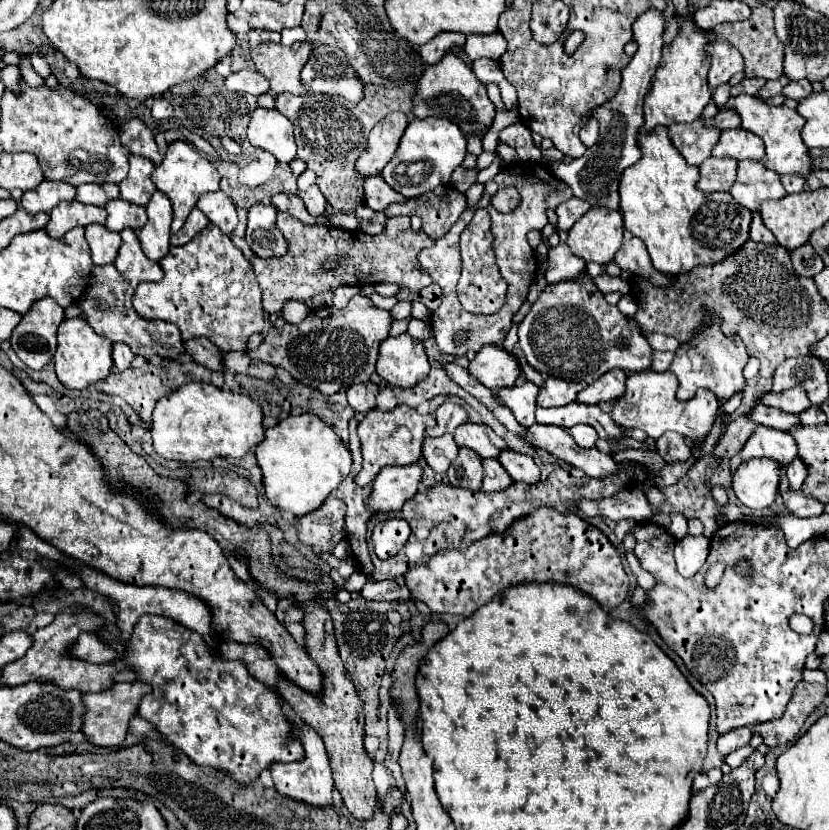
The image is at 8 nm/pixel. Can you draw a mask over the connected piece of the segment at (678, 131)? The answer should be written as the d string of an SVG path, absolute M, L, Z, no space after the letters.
M701 119L689 125L675 123L673 127L669 127L671 143L689 165L701 165L707 157L711 157L711 147L717 143L719 135L719 129L705 127Z

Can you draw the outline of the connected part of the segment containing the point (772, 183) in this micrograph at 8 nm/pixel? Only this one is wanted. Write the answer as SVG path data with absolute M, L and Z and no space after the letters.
M739 161L737 179L729 191L737 203L751 211L759 211L767 199L781 199L787 191L781 187L779 175L765 169L761 161Z

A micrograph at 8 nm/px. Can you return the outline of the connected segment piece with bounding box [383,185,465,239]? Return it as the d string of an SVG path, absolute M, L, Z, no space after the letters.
M447 185L447 187L437 187L437 191L429 191L429 195L419 195L417 199L409 199L403 205L387 207L383 213L387 217L417 215L423 221L423 231L431 239L439 239L455 225L455 221L463 211L465 211L465 195Z

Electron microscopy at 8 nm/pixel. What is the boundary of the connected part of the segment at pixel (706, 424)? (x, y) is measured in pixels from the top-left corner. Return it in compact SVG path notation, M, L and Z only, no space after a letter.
M645 371L635 373L627 377L625 393L613 401L601 401L599 407L613 417L613 421L625 429L641 429L651 439L659 439L665 431L675 431L685 437L691 437L693 441L697 437L703 437L711 431L715 413L719 409L717 399L709 395L709 391L697 391L697 395L689 401L679 401L675 397L677 393L677 377L671 371L657 373L657 371Z

